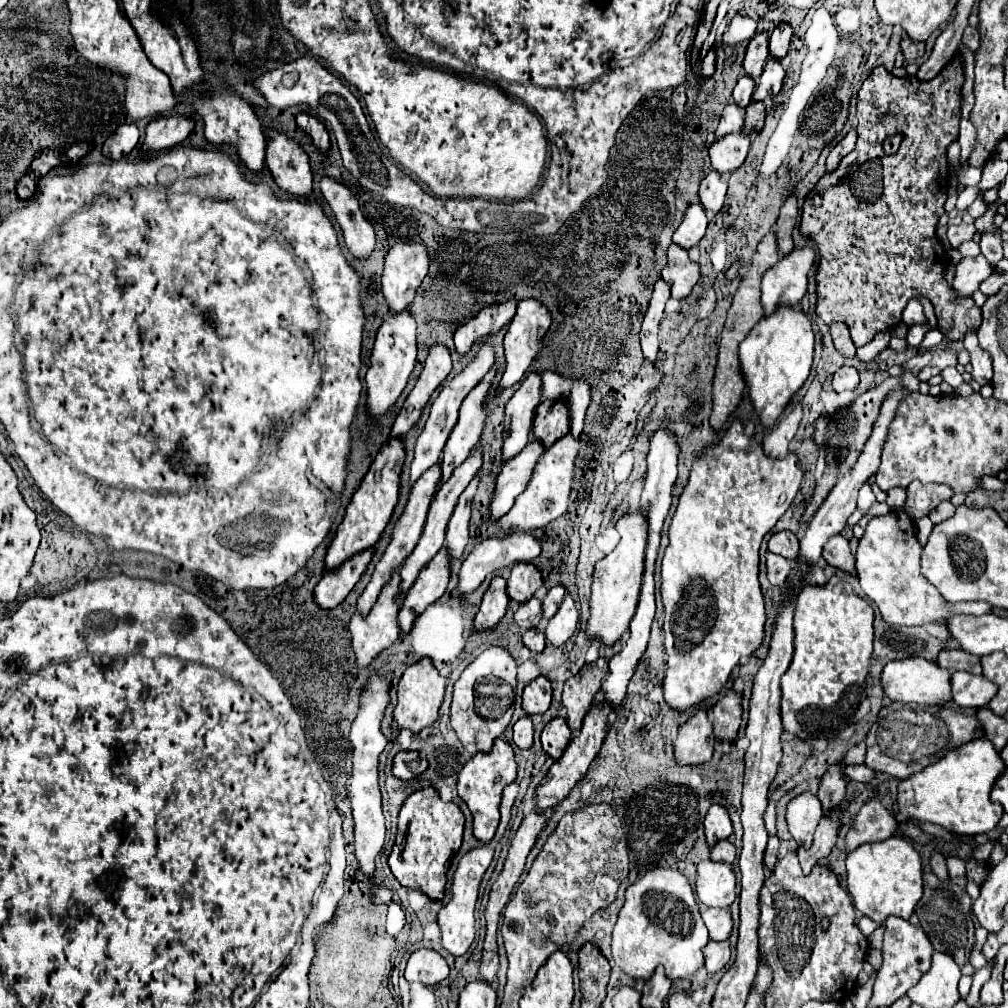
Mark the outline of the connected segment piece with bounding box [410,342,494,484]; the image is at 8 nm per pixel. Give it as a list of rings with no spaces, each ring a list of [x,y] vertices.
[[[482,342],[482,346],[480,346],[478,354],[474,356],[474,360],[468,362],[466,368],[460,374],[456,374],[446,388],[440,390],[438,398],[432,402],[430,418],[428,418],[428,422],[426,422],[418,442],[416,442],[416,454],[414,454],[412,472],[410,472],[410,484],[414,484],[422,476],[422,472],[426,472],[430,466],[434,466],[440,460],[444,444],[446,444],[446,440],[448,440],[448,436],[450,436],[450,432],[452,432],[452,428],[454,428],[454,424],[458,420],[458,410],[460,410],[466,394],[484,378],[484,374],[490,370],[492,364],[494,364],[494,346],[490,342]]]

